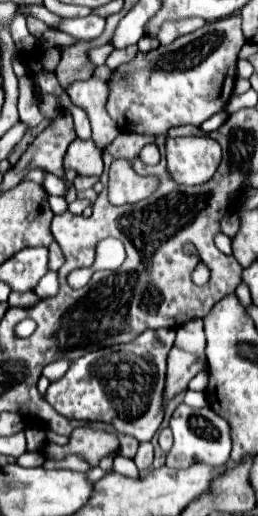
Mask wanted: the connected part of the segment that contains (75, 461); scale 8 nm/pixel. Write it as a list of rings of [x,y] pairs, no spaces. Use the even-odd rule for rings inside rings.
[[[70,454],[62,460],[54,460],[54,458],[48,458],[44,462],[44,468],[48,470],[52,469],[70,469],[70,470],[82,470],[82,472],[88,472],[92,466],[84,460],[84,456],[78,456],[78,454]]]

